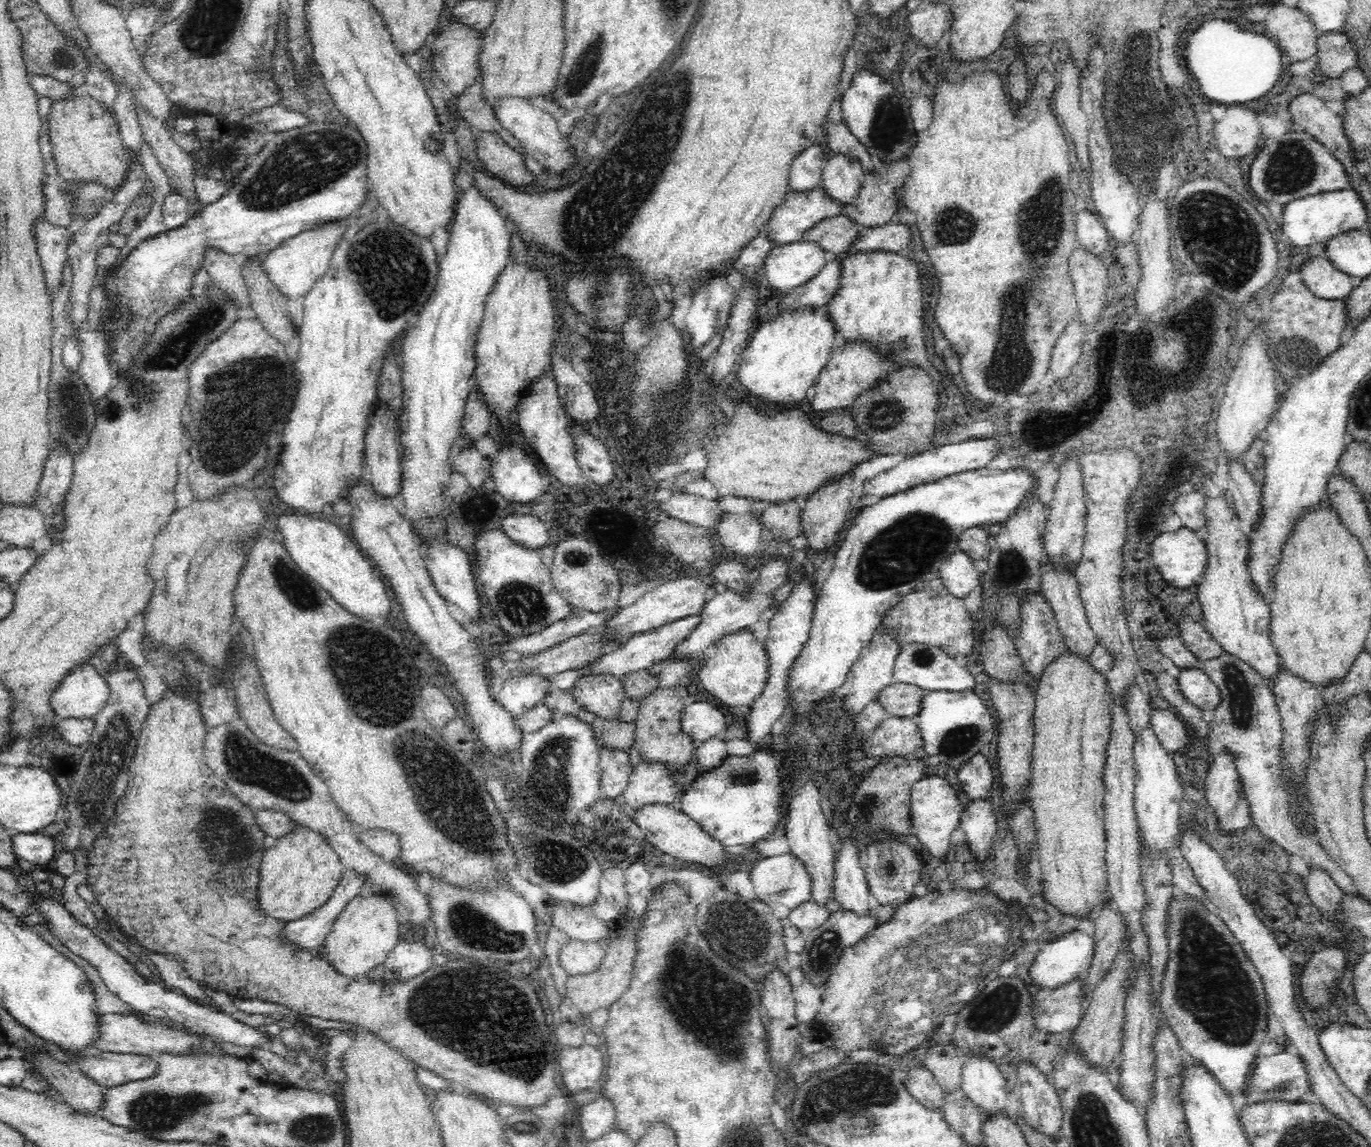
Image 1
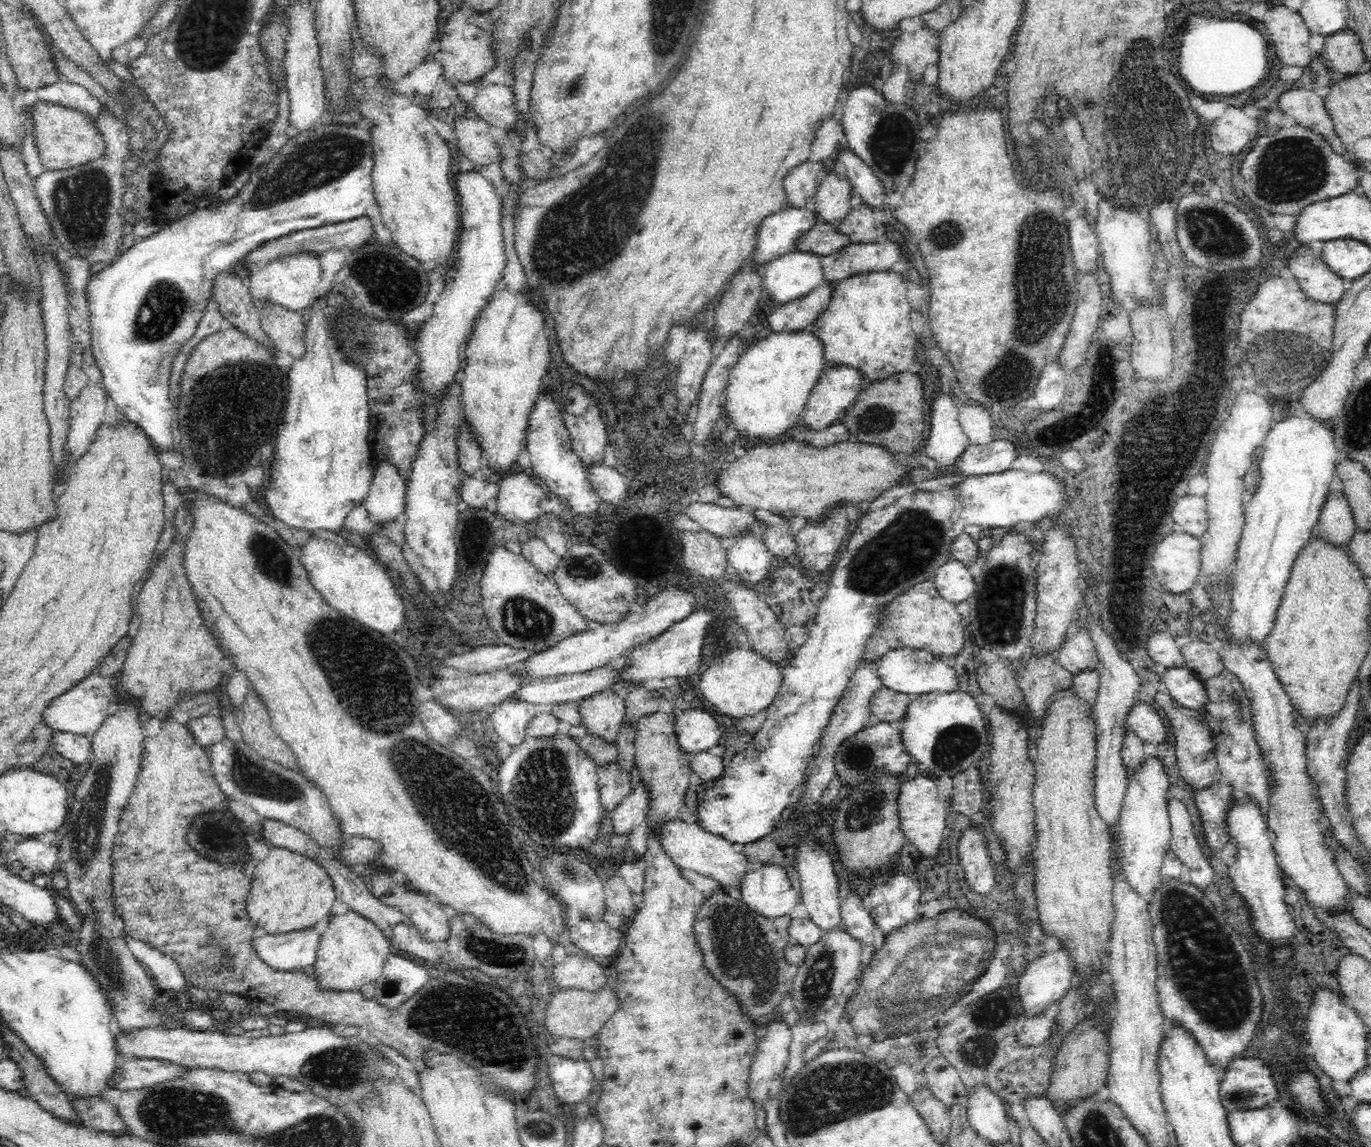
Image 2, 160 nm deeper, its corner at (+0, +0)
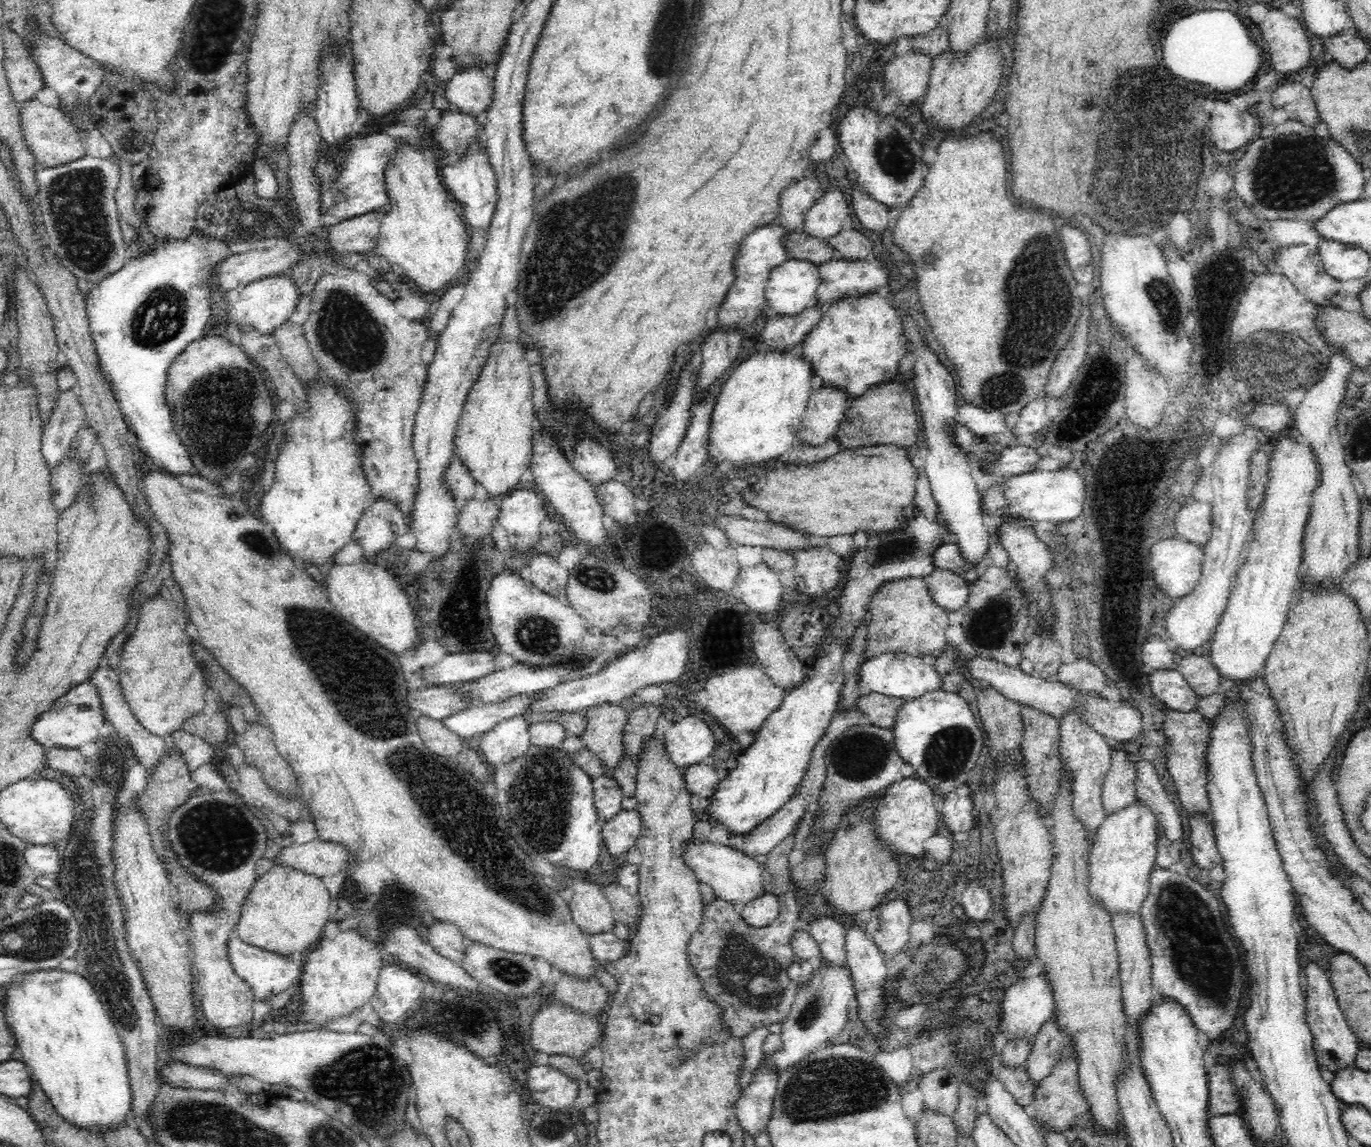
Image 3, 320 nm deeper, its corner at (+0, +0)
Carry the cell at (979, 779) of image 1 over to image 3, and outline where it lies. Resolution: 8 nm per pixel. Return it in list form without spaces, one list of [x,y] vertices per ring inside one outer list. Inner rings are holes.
[[[966,781],[958,782],[952,792],[943,796],[941,819],[952,834],[975,830],[975,811],[972,788],[966,784]]]

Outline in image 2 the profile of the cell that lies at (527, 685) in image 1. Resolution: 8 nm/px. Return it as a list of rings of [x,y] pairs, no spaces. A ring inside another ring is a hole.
[[[518,695],[506,697],[502,702],[497,702],[494,708],[490,718],[494,732],[512,747],[526,738],[527,724],[538,715],[536,704],[518,699]]]

